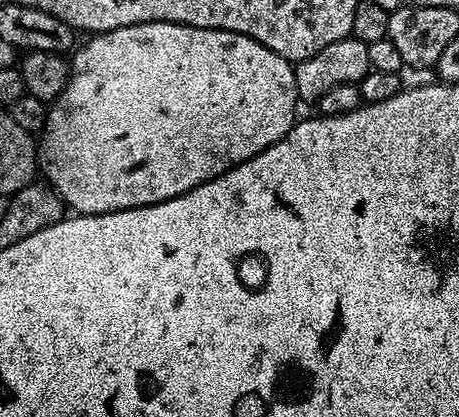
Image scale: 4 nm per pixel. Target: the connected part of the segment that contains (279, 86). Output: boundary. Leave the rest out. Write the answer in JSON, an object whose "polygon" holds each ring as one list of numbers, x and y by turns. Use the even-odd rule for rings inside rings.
{"polygon":[[152,21,112,29,110,33,99,33,90,36,88,40,89,42,81,50,78,48,72,54,74,57,71,57,69,82,63,92,57,96,57,100,48,106,43,136,39,141,39,153,44,161,43,177,44,173,46,177,44,180,56,189,57,194,65,200,66,206,74,214,114,213,175,199,231,171,239,163,267,151,267,147,279,143,279,139,288,135,298,120,299,98,295,87,294,66,275,51,263,47,263,43,251,39,247,33,222,29,200,29,170,21]]}

